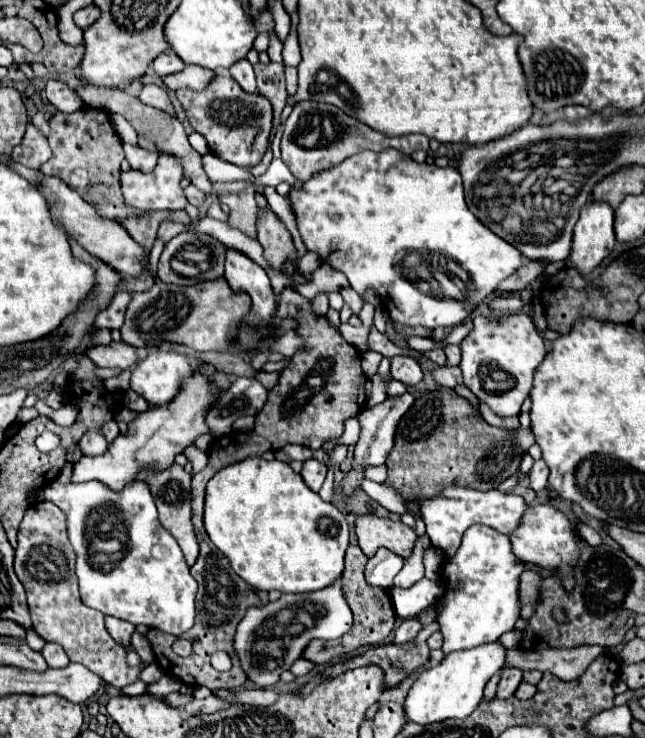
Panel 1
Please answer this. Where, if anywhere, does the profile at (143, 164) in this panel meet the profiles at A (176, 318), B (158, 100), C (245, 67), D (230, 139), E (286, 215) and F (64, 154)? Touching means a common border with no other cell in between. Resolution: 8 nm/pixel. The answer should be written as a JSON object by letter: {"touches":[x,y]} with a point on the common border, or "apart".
{"A":"apart","B":"apart","C":"apart","D":"apart","E":"apart","F":{"touches":[123,150]}}

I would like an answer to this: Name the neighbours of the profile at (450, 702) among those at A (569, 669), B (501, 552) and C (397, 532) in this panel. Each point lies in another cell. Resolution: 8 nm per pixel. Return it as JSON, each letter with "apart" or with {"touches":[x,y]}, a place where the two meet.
{"A":{"touches":[504,659]},"B":{"touches":[471,647]},"C":"apart"}

